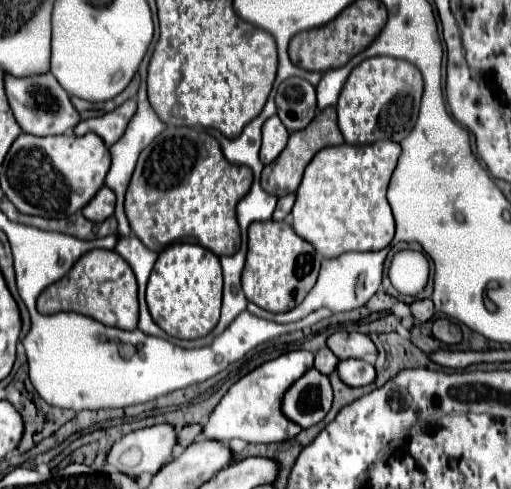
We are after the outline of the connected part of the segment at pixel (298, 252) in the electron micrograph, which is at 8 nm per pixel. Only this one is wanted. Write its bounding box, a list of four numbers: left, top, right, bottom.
[243,221,321,313]

